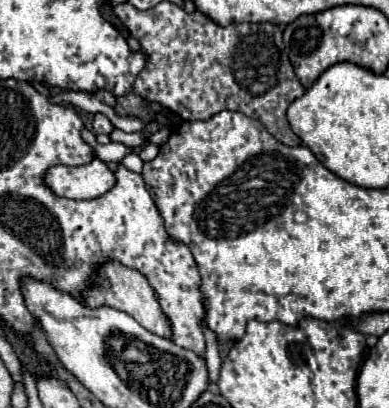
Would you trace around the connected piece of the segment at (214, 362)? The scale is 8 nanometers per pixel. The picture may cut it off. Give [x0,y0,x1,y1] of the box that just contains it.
[204,331,220,383]

